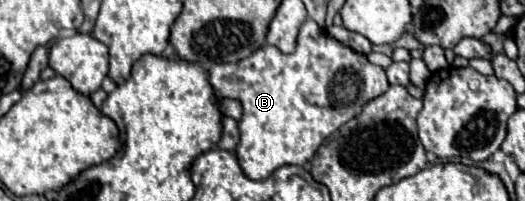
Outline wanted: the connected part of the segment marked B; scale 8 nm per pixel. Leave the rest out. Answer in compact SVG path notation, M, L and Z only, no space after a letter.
M310 18L300 26L292 54L264 44L240 62L214 64L208 74L216 96L242 104L240 142L234 152L242 172L252 180L264 180L284 164L308 166L318 146L332 132L358 116L364 102L390 86L384 68L370 64L366 56L330 38Z

